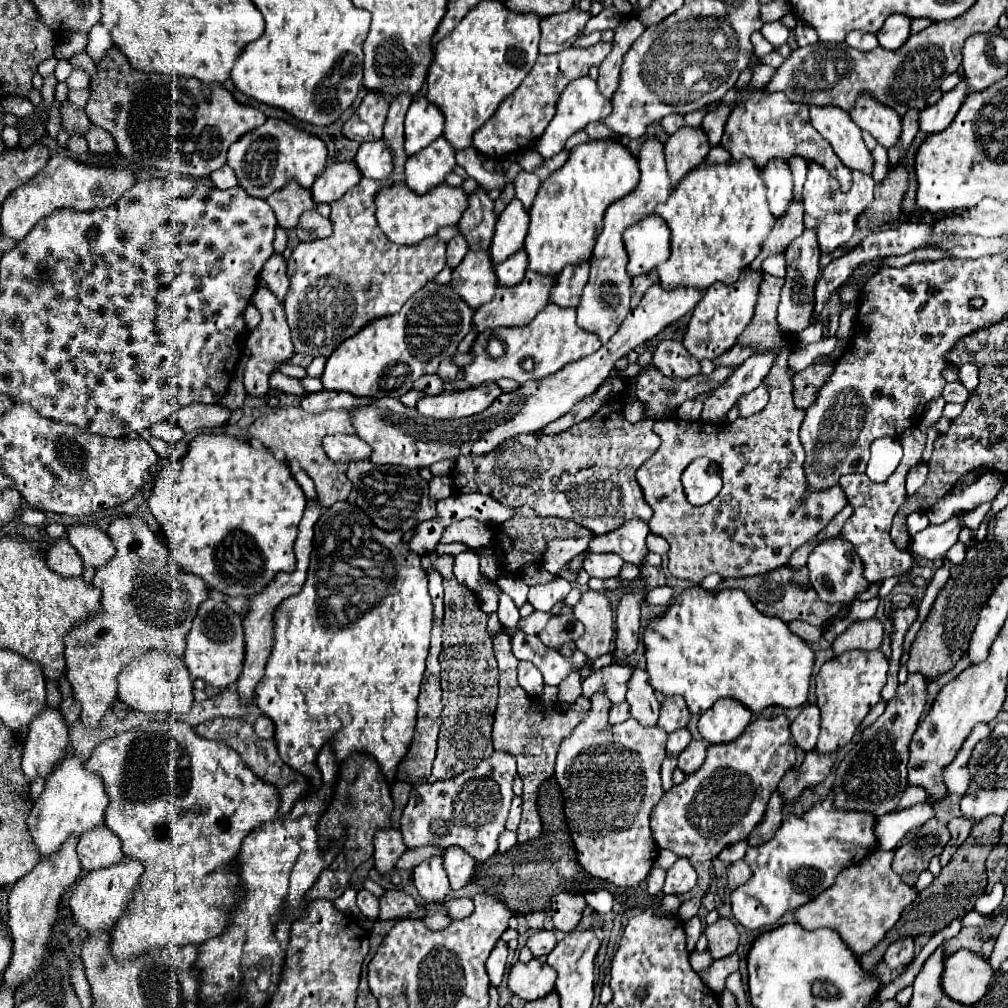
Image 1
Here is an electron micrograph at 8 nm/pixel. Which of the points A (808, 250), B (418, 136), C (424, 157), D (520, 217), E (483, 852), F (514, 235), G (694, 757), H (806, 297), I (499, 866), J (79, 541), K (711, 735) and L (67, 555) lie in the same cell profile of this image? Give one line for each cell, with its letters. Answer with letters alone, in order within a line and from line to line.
A H
B
C
D F
E
G
I
J
K
L

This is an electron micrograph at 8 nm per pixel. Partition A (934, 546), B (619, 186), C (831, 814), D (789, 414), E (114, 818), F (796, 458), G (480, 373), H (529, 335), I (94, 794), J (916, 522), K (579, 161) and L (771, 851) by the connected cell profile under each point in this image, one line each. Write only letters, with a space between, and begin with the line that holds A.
A
B K
C L
D F
E
G H
I
J

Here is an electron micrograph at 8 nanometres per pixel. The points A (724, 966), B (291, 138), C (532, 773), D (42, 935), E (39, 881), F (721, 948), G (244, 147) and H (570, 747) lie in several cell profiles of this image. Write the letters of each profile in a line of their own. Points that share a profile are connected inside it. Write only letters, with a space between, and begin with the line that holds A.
A
B G
C
D E
F
H

